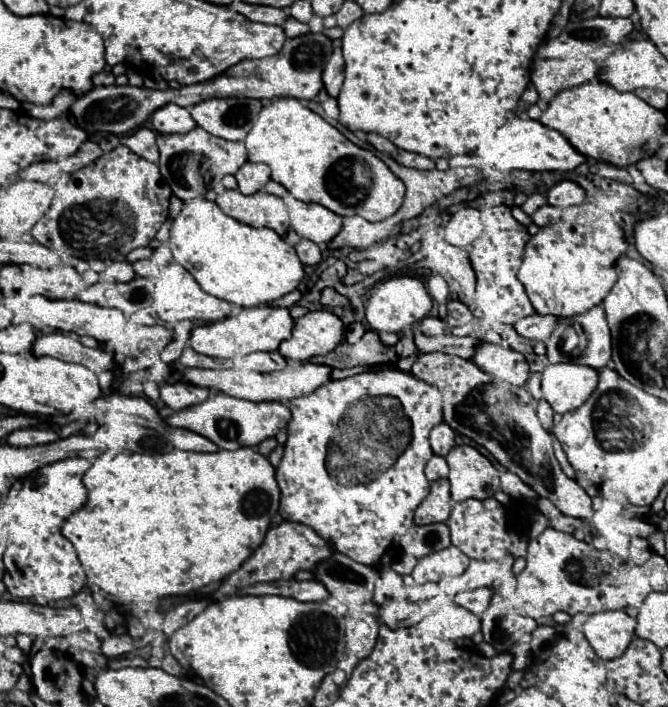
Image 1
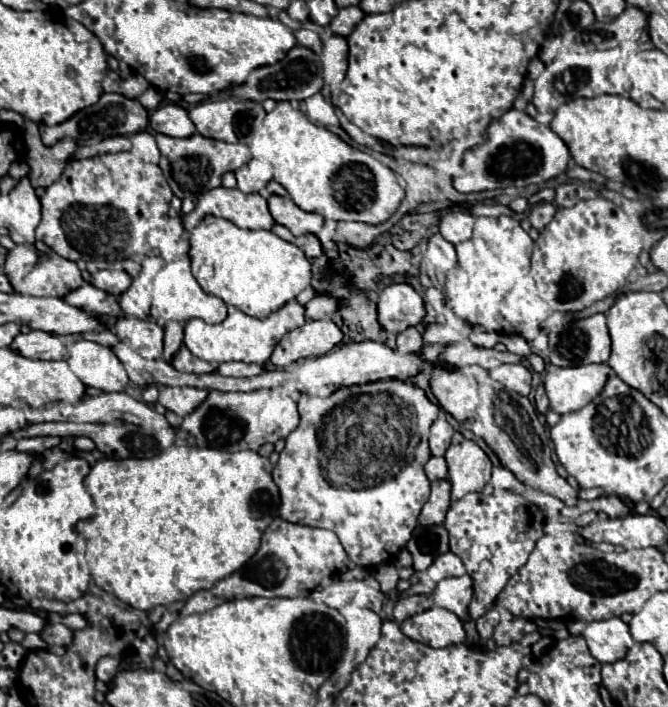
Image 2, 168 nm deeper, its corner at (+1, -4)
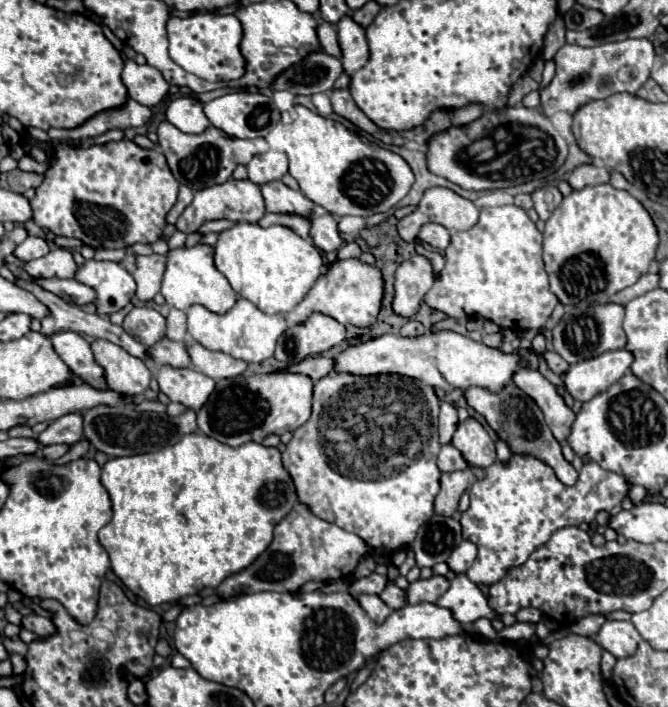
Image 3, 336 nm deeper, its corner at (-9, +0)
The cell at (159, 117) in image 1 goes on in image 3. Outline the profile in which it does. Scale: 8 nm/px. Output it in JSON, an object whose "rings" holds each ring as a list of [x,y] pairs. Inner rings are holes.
{"rings":[[[176,97],[168,103],[166,119],[182,133],[202,133],[210,121],[202,111],[202,103],[194,97]]]}

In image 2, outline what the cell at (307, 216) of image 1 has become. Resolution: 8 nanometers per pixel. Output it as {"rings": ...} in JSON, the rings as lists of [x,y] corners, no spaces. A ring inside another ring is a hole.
{"rings":[[[270,195],[268,197],[268,209],[270,215],[274,217],[274,221],[278,225],[284,225],[294,237],[298,235],[318,235],[324,227],[324,217],[318,213],[306,213],[302,209],[298,209],[288,197],[278,197],[278,195]]]}

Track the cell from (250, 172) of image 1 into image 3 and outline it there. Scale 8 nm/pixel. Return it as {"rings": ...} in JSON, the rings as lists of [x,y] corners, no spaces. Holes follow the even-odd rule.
{"rings":[[[266,151],[262,155],[252,157],[248,167],[248,179],[262,185],[268,181],[282,179],[288,173],[288,157],[280,151]]]}

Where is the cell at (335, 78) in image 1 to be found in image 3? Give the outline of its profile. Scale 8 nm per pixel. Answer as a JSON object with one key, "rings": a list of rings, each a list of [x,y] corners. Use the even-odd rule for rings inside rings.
{"rings":[[[350,15],[342,17],[338,23],[338,41],[342,47],[342,65],[348,75],[366,65],[370,57],[366,33],[364,27],[360,27]]]}

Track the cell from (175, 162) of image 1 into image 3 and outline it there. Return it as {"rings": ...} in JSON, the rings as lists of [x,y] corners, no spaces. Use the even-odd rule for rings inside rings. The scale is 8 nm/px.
{"rings":[[[162,121],[160,127],[156,129],[156,135],[158,135],[158,145],[168,159],[168,167],[170,167],[172,175],[182,185],[188,185],[192,191],[228,181],[232,177],[232,171],[236,169],[236,165],[246,165],[256,153],[264,153],[270,149],[266,139],[262,139],[262,137],[236,139],[236,137],[228,137],[224,131],[220,131],[212,125],[198,135],[188,135],[188,133],[182,133],[180,129],[176,129],[170,121]]]}

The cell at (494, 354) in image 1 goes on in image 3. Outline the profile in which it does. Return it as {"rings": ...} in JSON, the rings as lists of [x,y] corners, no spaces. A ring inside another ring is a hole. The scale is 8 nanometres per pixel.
{"rings":[[[520,369],[516,373],[514,383],[536,401],[536,405],[542,409],[546,417],[546,425],[554,433],[554,437],[564,443],[570,435],[570,427],[576,419],[574,411],[564,403],[562,395],[556,391],[556,387],[540,375],[540,371],[534,369]]]}

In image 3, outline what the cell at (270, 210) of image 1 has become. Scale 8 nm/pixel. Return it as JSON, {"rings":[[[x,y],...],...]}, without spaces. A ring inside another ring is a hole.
{"rings":[[[228,179],[226,183],[212,185],[212,187],[206,187],[206,189],[196,191],[192,203],[178,217],[176,229],[182,231],[182,233],[192,233],[192,231],[198,231],[202,223],[212,221],[212,219],[232,219],[232,221],[256,223],[264,213],[266,213],[264,199],[260,197],[260,187],[256,183],[252,183],[248,179],[244,179],[244,181]]]}

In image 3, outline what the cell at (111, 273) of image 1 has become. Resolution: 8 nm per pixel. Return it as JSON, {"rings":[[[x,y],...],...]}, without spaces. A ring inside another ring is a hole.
{"rings":[[[84,261],[74,279],[96,291],[94,305],[98,315],[110,315],[124,309],[136,291],[134,277],[114,261]]]}

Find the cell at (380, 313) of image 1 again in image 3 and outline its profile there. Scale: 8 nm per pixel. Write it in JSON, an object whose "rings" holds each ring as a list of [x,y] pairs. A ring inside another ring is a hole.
{"rings":[[[414,255],[400,263],[394,283],[394,311],[402,317],[412,317],[418,311],[424,293],[432,287],[432,281],[434,271],[428,257]]]}

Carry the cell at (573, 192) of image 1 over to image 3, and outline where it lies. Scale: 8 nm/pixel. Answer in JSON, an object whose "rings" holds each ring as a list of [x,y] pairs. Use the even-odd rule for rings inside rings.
{"rings":[[[588,163],[588,165],[578,165],[570,173],[568,183],[572,185],[572,189],[584,189],[588,185],[608,183],[608,179],[610,179],[610,171],[606,167],[596,167],[596,165]]]}

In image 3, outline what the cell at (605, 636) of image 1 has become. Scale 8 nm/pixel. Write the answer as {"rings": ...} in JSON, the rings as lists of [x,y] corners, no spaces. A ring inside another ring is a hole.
{"rings":[[[606,621],[598,631],[598,643],[618,659],[630,657],[640,641],[642,637],[630,621]]]}

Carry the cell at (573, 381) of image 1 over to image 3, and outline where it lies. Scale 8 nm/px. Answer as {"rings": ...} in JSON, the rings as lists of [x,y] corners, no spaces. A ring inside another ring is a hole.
{"rings":[[[628,349],[602,353],[600,357],[570,365],[568,373],[564,375],[564,385],[574,399],[590,401],[594,395],[616,383],[626,369],[630,369],[632,361],[634,357]]]}

